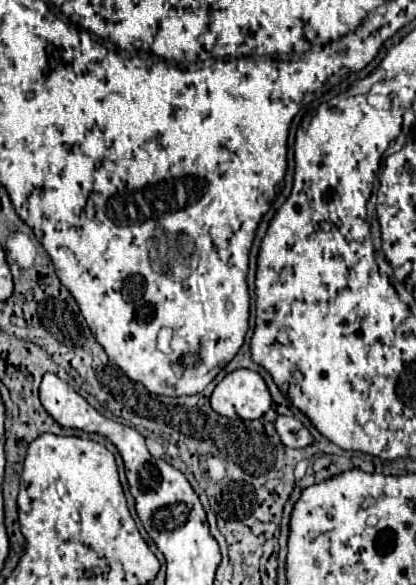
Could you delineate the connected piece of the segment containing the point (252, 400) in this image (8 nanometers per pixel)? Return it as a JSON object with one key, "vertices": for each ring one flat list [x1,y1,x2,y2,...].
{"vertices":[[242,368,226,374,216,384,210,396,210,406,226,418,256,420,272,406,272,398,262,376]]}

